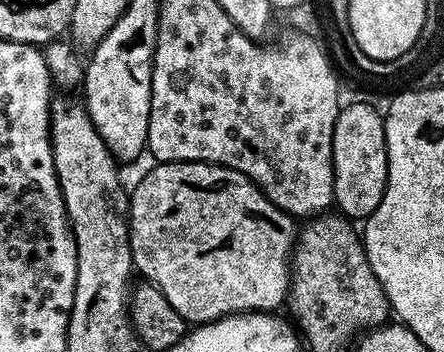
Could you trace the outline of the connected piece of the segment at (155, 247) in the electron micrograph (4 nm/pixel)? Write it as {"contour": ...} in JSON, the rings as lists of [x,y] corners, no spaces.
{"contour":[[[172,160],[158,162],[155,168],[135,186],[130,198],[130,249],[137,275],[143,281],[154,284],[168,298],[172,310],[185,318],[187,325],[211,324],[225,316],[237,316],[239,312],[274,312],[287,303],[290,294],[290,265],[296,239],[295,217],[282,211],[262,193],[257,184],[253,184],[244,174],[222,164],[202,164],[199,160]]]}

